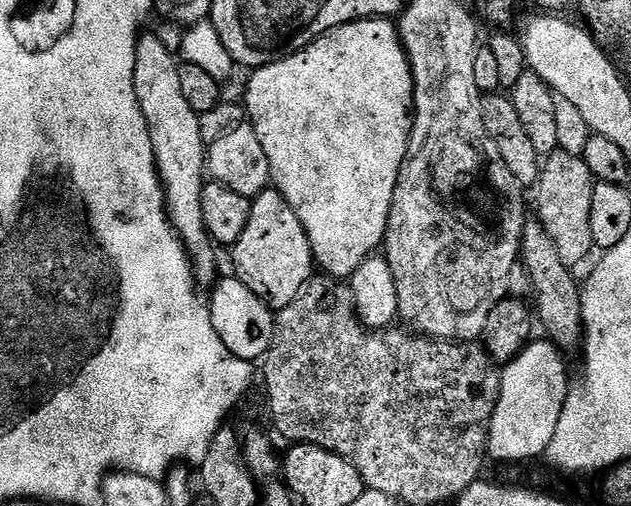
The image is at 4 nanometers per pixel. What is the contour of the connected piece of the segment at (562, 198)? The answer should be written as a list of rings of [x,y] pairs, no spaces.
[[[557,149],[541,163],[536,191],[538,190],[537,221],[552,236],[552,244],[556,244],[556,252],[560,252],[560,260],[571,268],[577,268],[596,247],[592,240],[592,192],[595,177],[589,171],[588,164],[582,157],[570,155]]]

